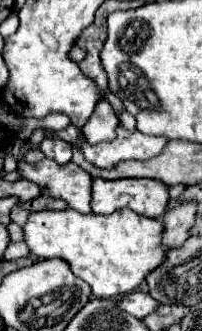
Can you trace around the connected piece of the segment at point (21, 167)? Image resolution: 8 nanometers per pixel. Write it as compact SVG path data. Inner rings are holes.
M41 159L37 163L19 161L17 171L21 177L39 185L41 193L47 197L63 199L67 205L79 213L91 213L91 175L83 171L73 161L67 165L57 165L51 159Z

